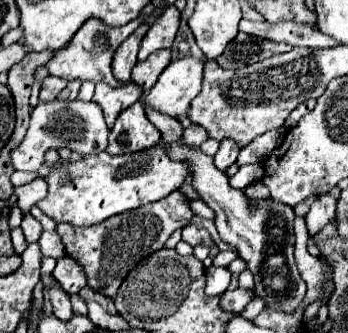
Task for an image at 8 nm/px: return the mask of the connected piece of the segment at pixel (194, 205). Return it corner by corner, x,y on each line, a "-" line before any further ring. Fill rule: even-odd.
193,199
189,201
189,209
195,213
195,215
201,215
205,219
213,219
213,211
209,211
209,207
205,207
205,203
201,199

